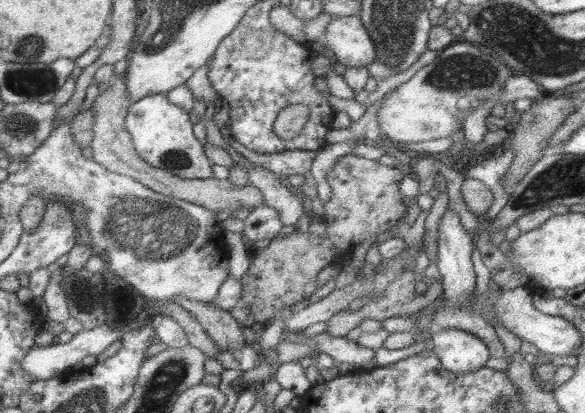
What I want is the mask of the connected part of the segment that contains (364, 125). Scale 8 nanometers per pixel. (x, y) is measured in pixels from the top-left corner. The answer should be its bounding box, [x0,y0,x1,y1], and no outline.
[325,99,382,145]

